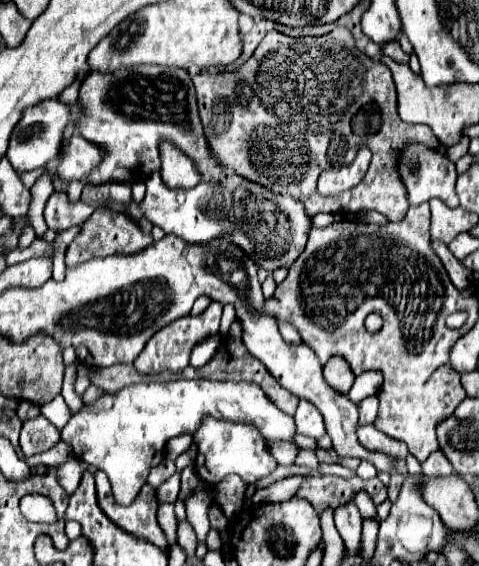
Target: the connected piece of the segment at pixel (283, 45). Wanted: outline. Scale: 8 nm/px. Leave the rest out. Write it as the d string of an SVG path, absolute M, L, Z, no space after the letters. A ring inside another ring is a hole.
M336 28L334 32L326 34L326 36L320 36L320 38L290 38L290 36L284 36L276 30L268 32L264 36L264 40L260 42L260 46L256 48L256 52L252 54L252 58L248 60L248 78L238 78L238 72L220 72L220 74L208 74L208 72L200 72L198 76L192 78L194 82L194 88L196 88L196 98L198 98L198 112L200 112L200 120L202 120L202 126L204 126L204 136L208 140L208 148L212 152L212 156L216 158L216 162L222 166L222 168L232 168L238 176L244 176L246 180L250 182L256 182L276 194L290 194L290 196L296 196L300 202L304 202L306 206L306 212L308 216L316 216L318 212L358 212L358 210L376 210L380 214L384 214L390 222L400 222L410 204L408 204L408 196L406 196L406 188L404 188L404 182L400 178L400 172L398 172L398 166L400 166L400 154L404 152L404 148L412 142L416 144L424 144L426 148L430 148L432 152L438 150L438 144L436 144L436 138L432 136L432 132L428 132L428 128L424 128L422 124L404 124L400 120L400 116L396 116L396 86L392 84L392 74L388 72L388 68L382 64L382 62L374 62L372 58L368 58L366 54L362 54L356 46L354 46L354 38L350 34L348 28ZM360 146L366 146L366 148L372 148L372 159L368 171L360 182L360 186L352 188L352 190L346 190L346 196L322 196L318 190L316 190L316 182L318 182L318 176L324 172L324 170L330 170L330 168L340 168L340 166L346 166L350 160L354 160L356 152Z

